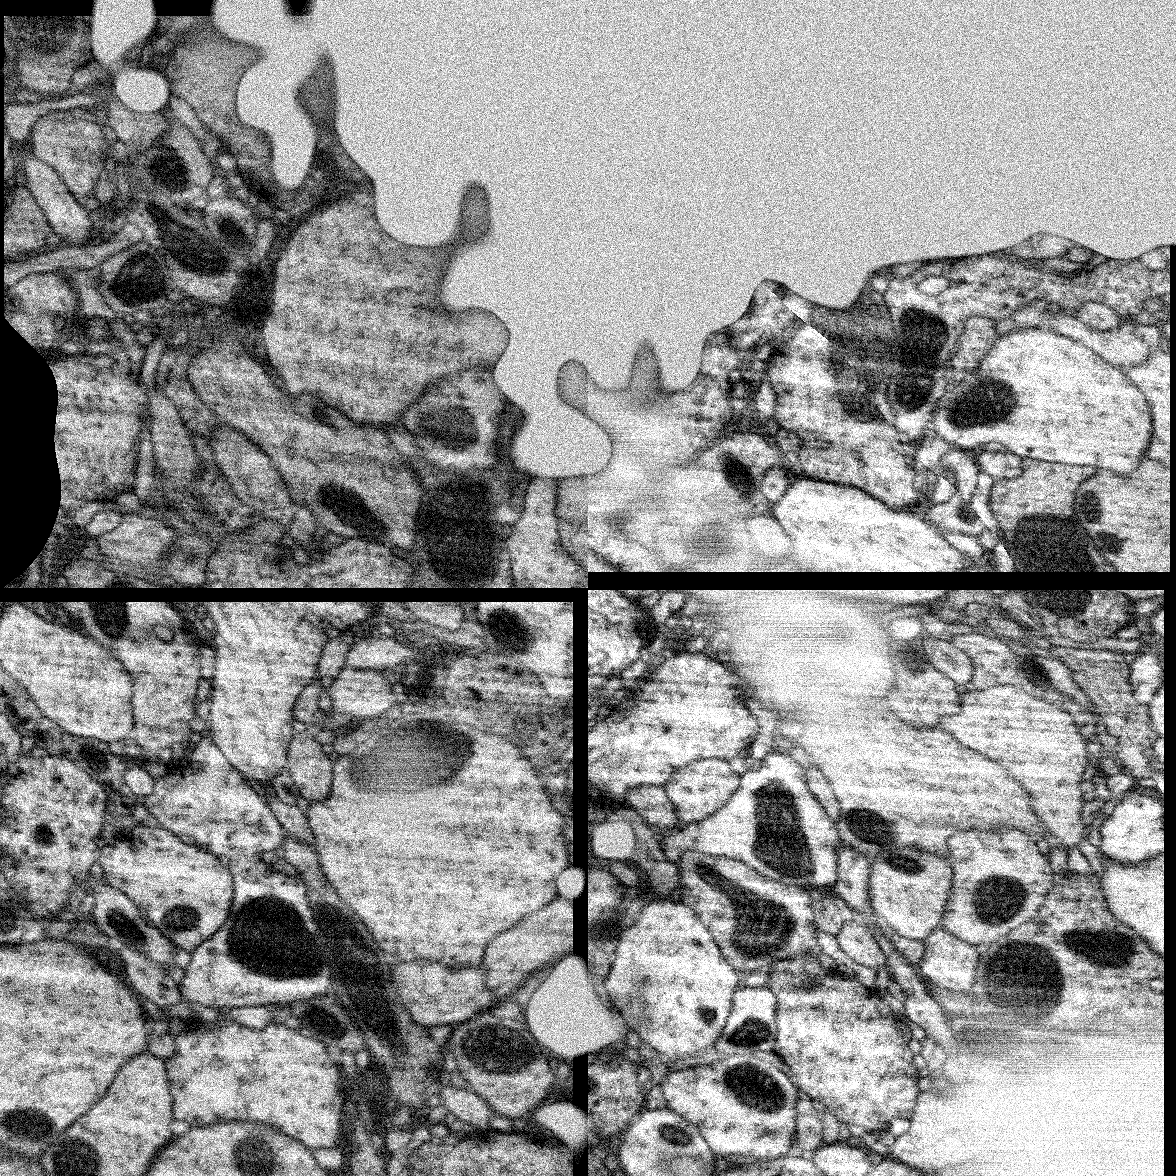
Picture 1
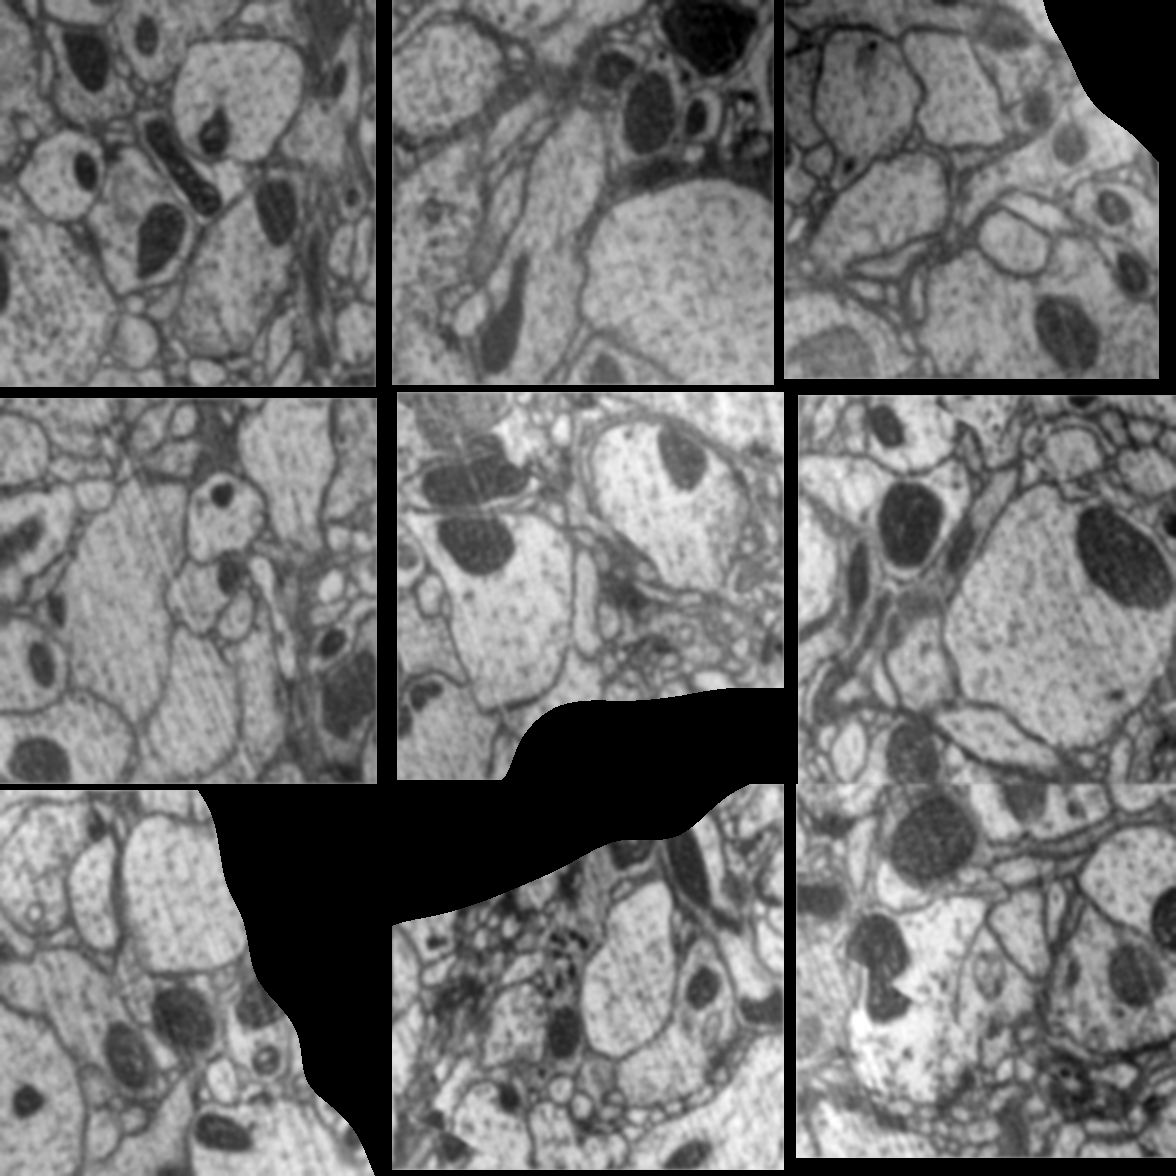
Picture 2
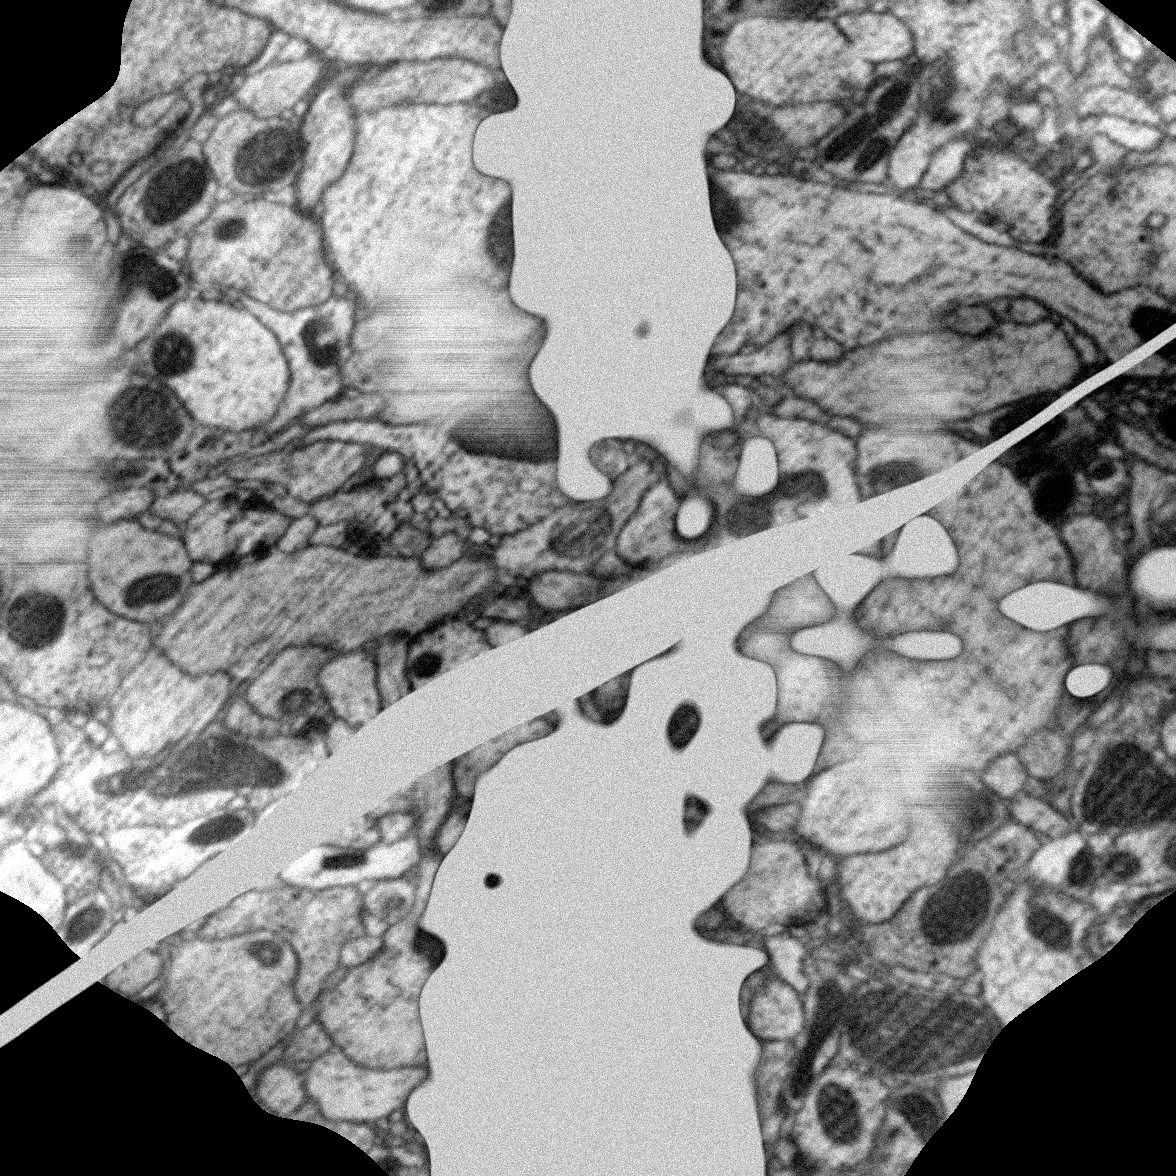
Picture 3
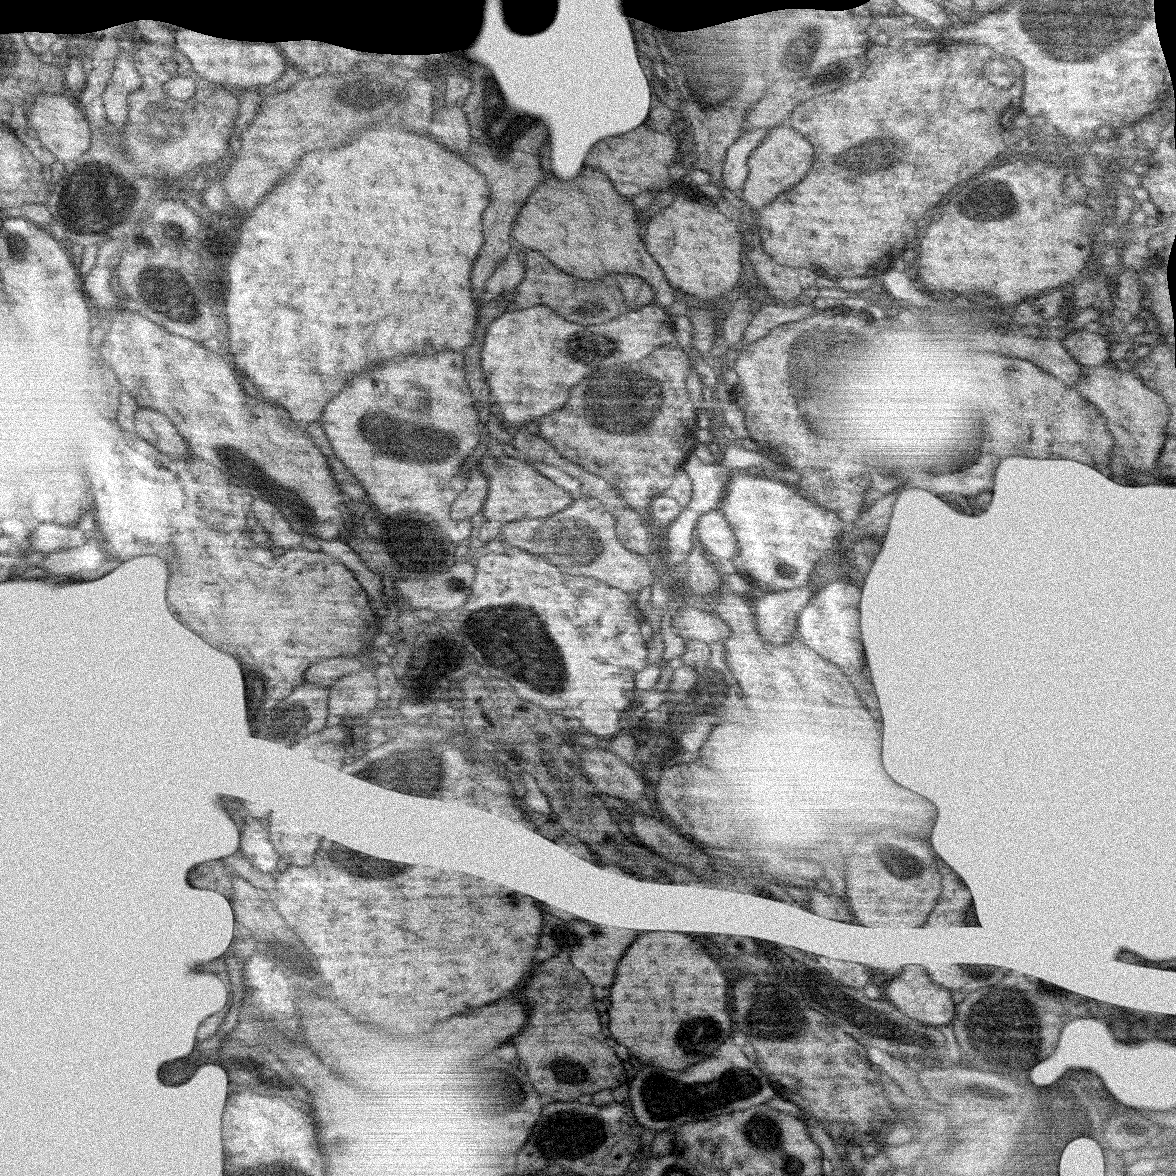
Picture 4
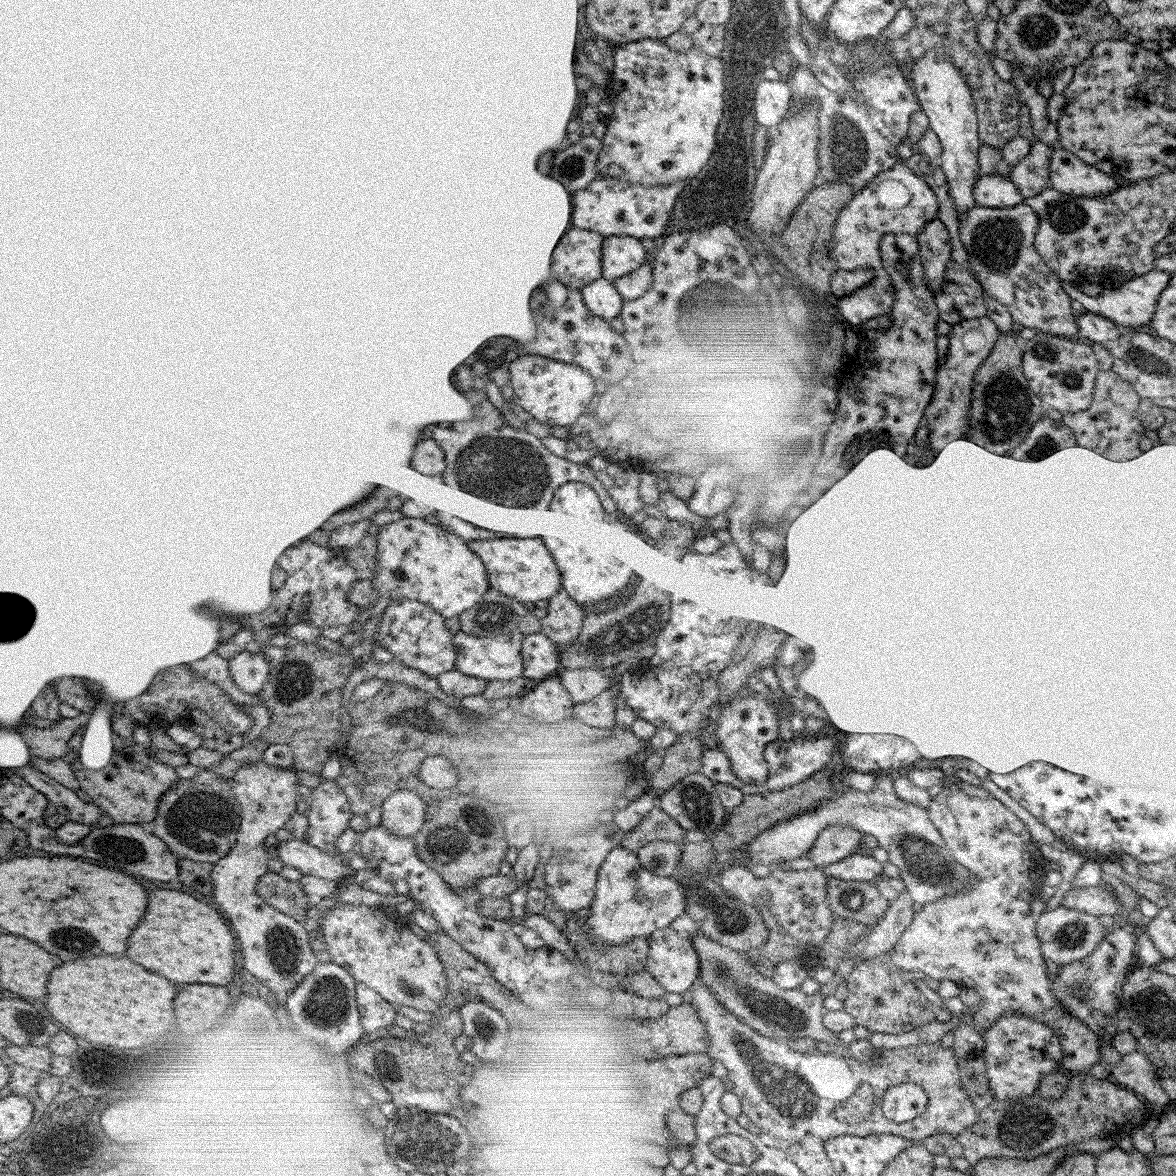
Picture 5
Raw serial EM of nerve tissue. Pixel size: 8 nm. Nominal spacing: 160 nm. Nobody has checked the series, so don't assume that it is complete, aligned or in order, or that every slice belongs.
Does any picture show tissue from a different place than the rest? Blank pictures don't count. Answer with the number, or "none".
5

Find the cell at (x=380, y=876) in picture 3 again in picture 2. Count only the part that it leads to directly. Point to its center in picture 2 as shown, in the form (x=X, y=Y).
(x=329, y=587)

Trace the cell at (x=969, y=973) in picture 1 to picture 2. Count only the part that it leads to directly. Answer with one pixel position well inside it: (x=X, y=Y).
(x=358, y=324)

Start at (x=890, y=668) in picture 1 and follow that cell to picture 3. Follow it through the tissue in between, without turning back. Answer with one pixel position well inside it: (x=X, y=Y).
(x=347, y=681)

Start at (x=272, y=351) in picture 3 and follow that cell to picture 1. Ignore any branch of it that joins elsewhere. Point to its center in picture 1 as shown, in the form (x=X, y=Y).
(x=674, y=991)

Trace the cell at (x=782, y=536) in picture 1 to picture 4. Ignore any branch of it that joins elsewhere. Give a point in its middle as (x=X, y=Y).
(x=716, y=535)

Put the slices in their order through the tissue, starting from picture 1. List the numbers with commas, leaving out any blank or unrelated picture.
1, 2, 4, 3

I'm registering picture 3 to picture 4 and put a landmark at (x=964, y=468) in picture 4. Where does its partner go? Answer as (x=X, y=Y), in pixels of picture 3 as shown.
(x=410, y=940)

